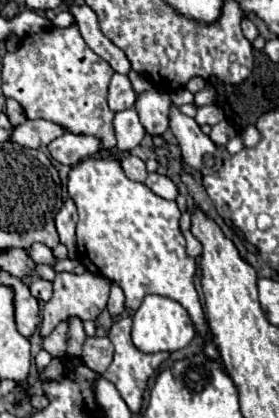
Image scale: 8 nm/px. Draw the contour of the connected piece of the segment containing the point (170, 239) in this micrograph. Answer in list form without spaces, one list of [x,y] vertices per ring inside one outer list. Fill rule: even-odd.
[[[90,157],[82,163],[74,165],[68,179],[68,193],[74,199],[78,207],[78,223],[76,223],[76,237],[78,237],[78,261],[92,273],[104,275],[114,283],[120,283],[124,287],[126,295],[126,307],[138,309],[146,295],[162,295],[168,299],[178,301],[190,315],[198,335],[204,339],[204,355],[216,363],[222,363],[220,351],[214,345],[210,327],[206,323],[196,287],[194,287],[194,273],[196,273],[196,261],[186,255],[186,241],[180,233],[178,221],[180,211],[174,201],[166,201],[158,195],[154,195],[144,183],[130,181],[118,161],[108,161],[104,157]]]

